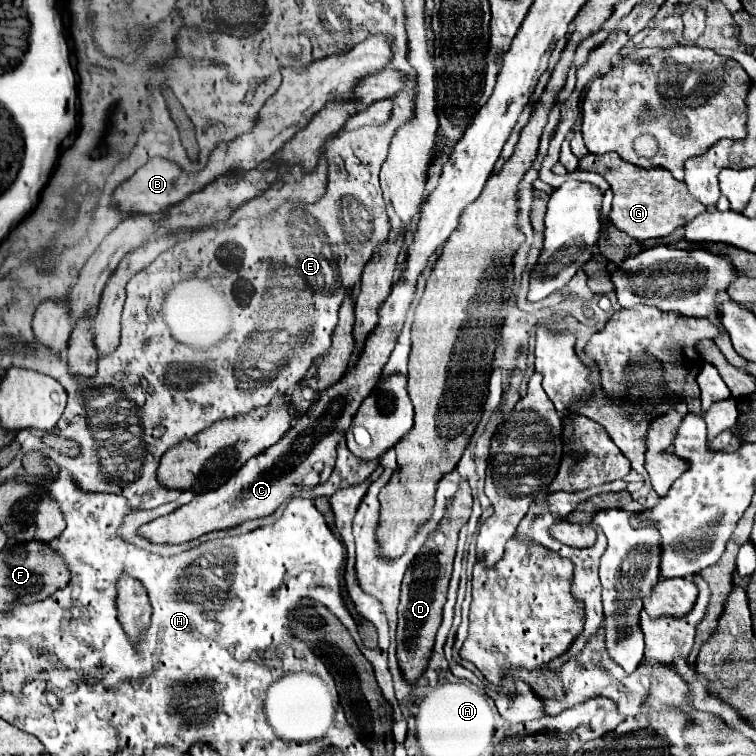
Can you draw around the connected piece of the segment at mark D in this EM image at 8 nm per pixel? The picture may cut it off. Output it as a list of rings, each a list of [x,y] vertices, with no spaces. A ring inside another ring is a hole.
[[[462,482],[462,492],[458,494],[460,500],[458,500],[458,496],[454,498],[454,502],[448,508],[448,514],[442,518],[438,530],[432,534],[428,544],[422,548],[422,552],[412,562],[414,580],[410,582],[410,570],[408,570],[408,574],[404,576],[404,582],[402,582],[402,598],[400,598],[400,606],[398,606],[396,656],[398,656],[400,672],[406,676],[404,680],[408,680],[408,682],[416,682],[422,676],[422,672],[426,670],[432,648],[434,648],[434,636],[436,636],[440,620],[442,620],[442,608],[444,608],[444,600],[446,600],[446,592],[448,592],[448,580],[452,574],[458,532],[468,522],[470,512],[472,512],[472,494],[470,494],[468,482]],[[462,492],[464,492],[464,506],[458,506],[458,504],[462,504]]]

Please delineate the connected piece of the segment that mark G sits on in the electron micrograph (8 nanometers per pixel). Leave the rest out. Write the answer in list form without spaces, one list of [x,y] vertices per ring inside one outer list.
[[[586,154],[578,162],[578,170],[598,172],[604,176],[604,180],[610,184],[614,192],[612,210],[610,210],[610,222],[626,232],[628,236],[636,240],[648,240],[648,238],[660,238],[668,236],[680,226],[686,226],[692,218],[702,214],[706,206],[702,206],[694,196],[688,194],[688,188],[684,182],[678,182],[668,174],[664,168],[652,168],[644,170],[634,164],[628,164],[620,160],[616,154]]]

